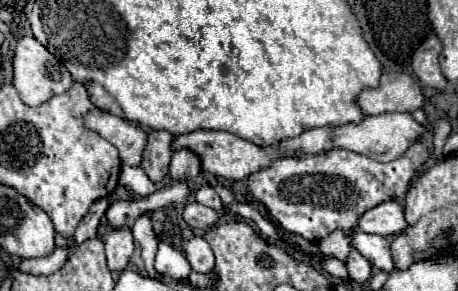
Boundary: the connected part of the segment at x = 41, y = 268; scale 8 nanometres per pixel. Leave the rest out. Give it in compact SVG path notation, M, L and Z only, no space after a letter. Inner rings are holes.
M60 248L54 250L50 256L24 260L24 262L20 264L20 270L30 272L30 274L52 274L52 272L60 270Z

